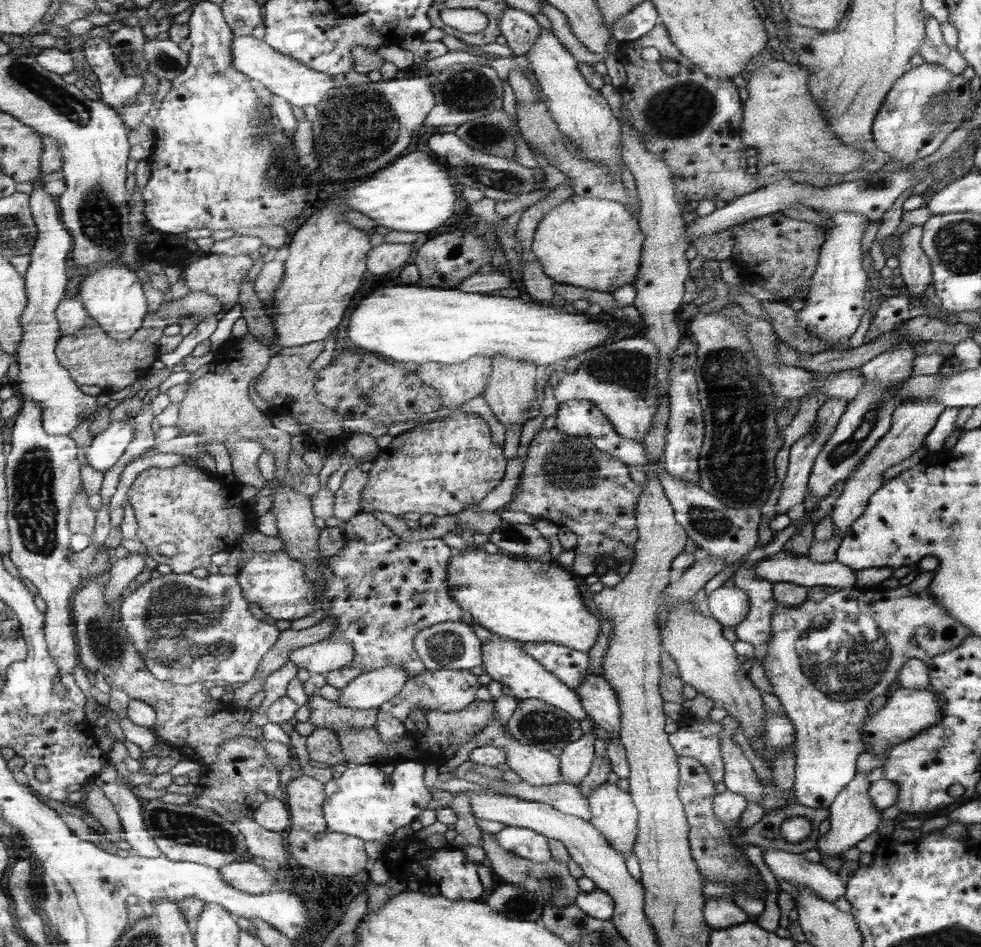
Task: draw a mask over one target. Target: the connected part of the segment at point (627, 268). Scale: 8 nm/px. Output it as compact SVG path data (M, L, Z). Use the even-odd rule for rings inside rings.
M574 193L542 218L531 249L555 283L614 293L637 280L644 242L640 222L620 202Z

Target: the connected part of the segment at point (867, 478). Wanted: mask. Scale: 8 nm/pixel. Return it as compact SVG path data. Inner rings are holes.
M910 399L901 402L893 414L892 427L876 443L876 446L865 455L857 469L845 480L842 494L835 501L833 510L830 513L834 521L835 533L825 542L815 542L811 546L806 557L816 562L830 562L837 560L837 550L841 542L850 535L850 528L856 520L860 519L865 508L869 504L869 498L877 490L884 486L884 472L887 468L900 464L902 460L910 458L918 448L922 448L927 433L934 428L938 417L946 410L946 405L936 401L911 401Z

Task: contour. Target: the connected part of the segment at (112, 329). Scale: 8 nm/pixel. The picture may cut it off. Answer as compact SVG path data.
M124 262L110 267L100 264L100 270L90 273L78 289L78 298L90 319L96 321L114 340L129 339L144 326L148 306L144 298L144 282L138 280L138 275L136 269Z

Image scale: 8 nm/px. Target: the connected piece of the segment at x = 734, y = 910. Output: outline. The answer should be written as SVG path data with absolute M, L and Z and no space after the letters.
M712 898L705 902L705 920L712 929L725 929L749 920L747 912L726 898Z

